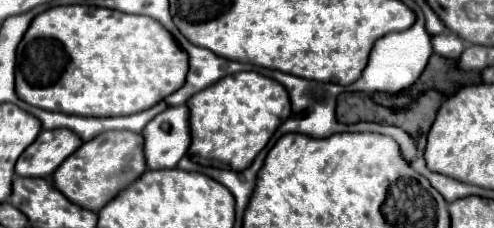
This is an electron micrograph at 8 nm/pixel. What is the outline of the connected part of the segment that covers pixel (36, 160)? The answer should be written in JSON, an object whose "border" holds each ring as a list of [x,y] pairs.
{"border":[[[42,131],[36,141],[20,155],[16,173],[20,177],[50,177],[60,167],[60,163],[70,157],[80,145],[82,139],[74,131]]]}

